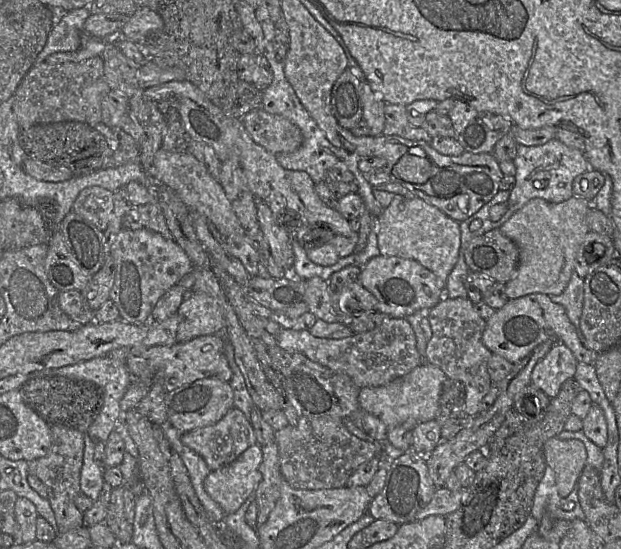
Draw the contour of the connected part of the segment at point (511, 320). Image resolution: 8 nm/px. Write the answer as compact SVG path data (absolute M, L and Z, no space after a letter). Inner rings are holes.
M531 293L508 300L486 320L486 327L482 334L483 344L492 353L504 357L512 364L526 357L536 346L547 340L556 340L556 343L566 345L577 362L595 365L598 353L581 342L578 331L569 320L565 308L559 303L554 303L544 293Z

